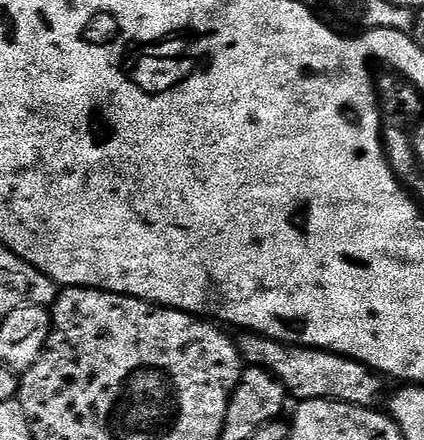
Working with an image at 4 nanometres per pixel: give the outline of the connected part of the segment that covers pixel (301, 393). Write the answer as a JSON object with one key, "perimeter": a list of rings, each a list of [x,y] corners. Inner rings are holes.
{"perimeter":[[[247,330],[239,333],[238,347],[245,365],[265,368],[273,376],[277,376],[284,383],[285,393],[289,397],[297,396],[297,401],[337,400],[359,408],[376,408],[379,400],[385,399],[385,377],[372,368],[367,368],[362,362],[351,360],[349,356],[324,352],[320,348],[303,348],[300,344],[287,344]]]}

